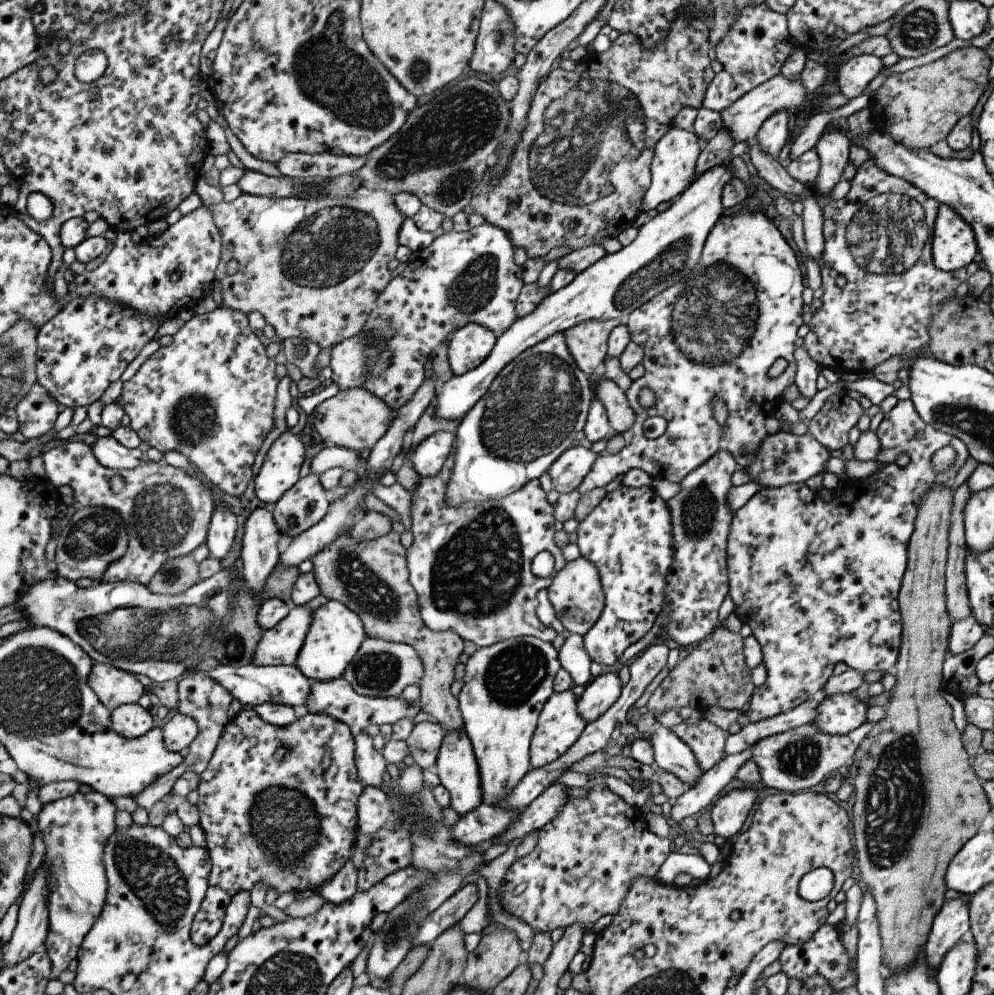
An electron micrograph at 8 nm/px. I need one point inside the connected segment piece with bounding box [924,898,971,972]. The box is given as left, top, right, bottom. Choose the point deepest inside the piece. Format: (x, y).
(952, 922)

